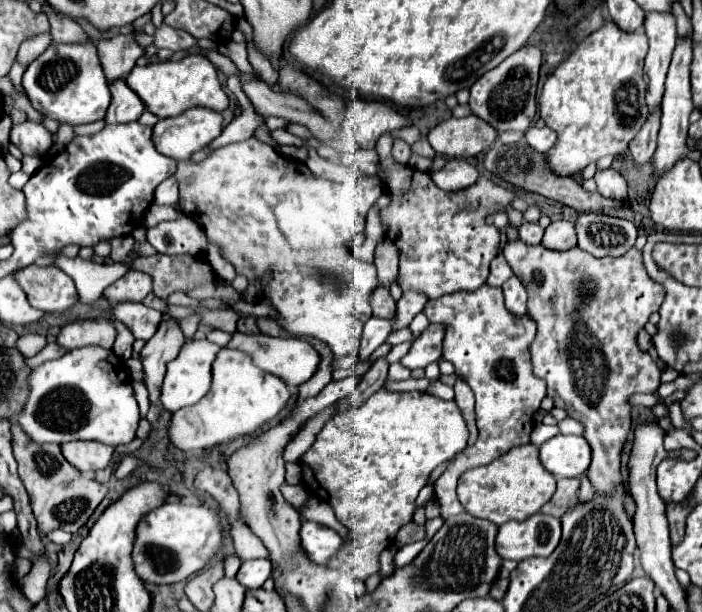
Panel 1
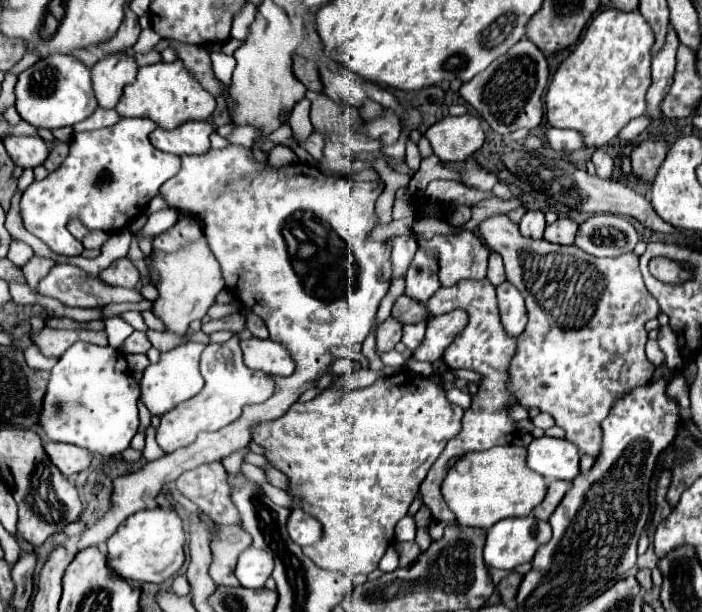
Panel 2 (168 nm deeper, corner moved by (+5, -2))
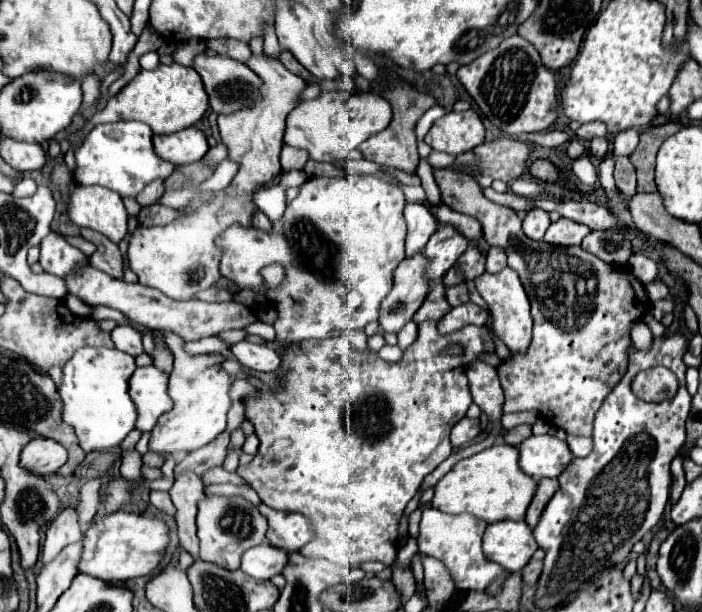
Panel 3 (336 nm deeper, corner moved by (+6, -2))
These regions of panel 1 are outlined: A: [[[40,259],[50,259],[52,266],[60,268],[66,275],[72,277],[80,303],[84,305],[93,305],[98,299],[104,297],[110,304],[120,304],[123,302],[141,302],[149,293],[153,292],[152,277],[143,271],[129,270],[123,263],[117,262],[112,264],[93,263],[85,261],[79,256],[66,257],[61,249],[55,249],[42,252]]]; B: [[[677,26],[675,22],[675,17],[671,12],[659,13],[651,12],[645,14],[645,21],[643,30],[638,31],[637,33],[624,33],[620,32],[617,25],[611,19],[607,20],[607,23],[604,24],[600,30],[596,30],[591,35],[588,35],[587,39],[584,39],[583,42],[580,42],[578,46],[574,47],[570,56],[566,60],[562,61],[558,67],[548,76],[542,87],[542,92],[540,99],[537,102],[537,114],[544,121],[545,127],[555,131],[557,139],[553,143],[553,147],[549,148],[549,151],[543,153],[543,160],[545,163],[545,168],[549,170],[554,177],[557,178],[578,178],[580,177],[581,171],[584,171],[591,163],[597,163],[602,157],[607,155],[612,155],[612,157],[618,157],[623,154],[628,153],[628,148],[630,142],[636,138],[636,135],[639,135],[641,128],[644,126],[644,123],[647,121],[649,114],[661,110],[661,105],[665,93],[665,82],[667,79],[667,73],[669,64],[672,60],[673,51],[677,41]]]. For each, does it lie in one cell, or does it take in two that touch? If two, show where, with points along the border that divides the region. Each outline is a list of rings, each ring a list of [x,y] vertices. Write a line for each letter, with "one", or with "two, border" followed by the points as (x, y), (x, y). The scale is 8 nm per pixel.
A: two, border (128, 269), (102, 292), (103, 296)
B: two, border (644, 29), (648, 48), (644, 57), (642, 75), (646, 83), (644, 97), (649, 113)

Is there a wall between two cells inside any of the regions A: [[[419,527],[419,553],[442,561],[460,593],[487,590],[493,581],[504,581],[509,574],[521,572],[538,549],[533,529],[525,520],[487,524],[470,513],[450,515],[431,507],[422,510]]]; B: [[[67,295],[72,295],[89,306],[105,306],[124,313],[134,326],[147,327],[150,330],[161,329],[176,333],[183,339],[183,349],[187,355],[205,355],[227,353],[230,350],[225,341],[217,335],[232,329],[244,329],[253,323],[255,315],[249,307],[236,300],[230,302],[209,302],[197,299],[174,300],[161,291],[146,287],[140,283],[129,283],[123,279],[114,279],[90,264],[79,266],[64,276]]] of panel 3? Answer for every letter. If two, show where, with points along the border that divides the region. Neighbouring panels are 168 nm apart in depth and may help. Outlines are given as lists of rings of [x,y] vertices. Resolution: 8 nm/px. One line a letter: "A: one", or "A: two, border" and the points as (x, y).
A: two, border (487, 524), (482, 536), (482, 552), (488, 559), (497, 562), (509, 573)
B: two, border (216, 336), (206, 336), (183, 342)

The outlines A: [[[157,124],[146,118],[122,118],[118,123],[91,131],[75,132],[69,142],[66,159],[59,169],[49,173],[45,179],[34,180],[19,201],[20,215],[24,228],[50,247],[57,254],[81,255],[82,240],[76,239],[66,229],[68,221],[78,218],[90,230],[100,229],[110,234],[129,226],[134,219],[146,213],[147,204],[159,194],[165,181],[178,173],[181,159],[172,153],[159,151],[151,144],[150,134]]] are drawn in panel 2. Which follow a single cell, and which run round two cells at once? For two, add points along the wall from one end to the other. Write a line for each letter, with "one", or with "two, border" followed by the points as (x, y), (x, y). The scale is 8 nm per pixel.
A: one

